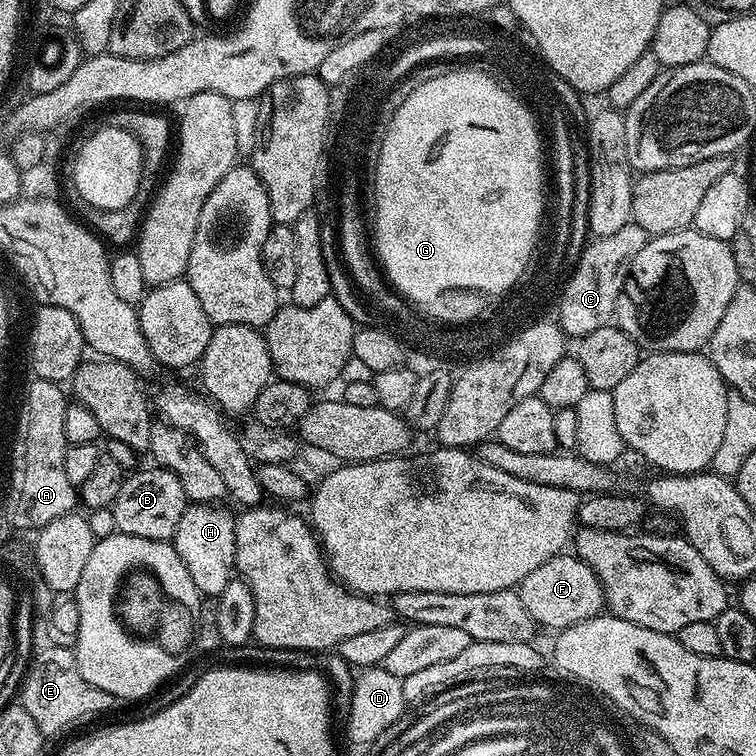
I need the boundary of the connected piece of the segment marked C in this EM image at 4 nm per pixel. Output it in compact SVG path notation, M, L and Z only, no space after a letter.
M629 222L626 226L622 226L622 230L606 236L597 236L584 247L584 253L580 256L580 261L575 264L572 272L576 273L569 278L568 285L560 292L560 296L565 300L561 312L560 329L563 330L565 337L579 338L599 328L609 327L610 321L616 314L616 303L620 293L624 291L624 279L628 276L628 271L638 250L642 250L642 246L646 246L649 239L648 232L642 230L642 226L638 226L635 222Z

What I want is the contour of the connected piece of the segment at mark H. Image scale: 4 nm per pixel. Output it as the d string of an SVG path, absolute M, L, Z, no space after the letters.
M189 503L188 509L182 514L182 519L178 521L178 530L174 530L170 541L178 550L178 558L186 562L186 570L190 570L190 578L194 581L194 586L199 590L201 597L204 598L220 597L222 590L226 590L226 586L234 579L236 572L236 551L234 550L236 516L220 507L224 506Z

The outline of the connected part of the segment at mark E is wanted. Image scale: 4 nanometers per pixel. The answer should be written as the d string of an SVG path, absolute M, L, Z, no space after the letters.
M47 647L33 655L18 700L23 704L26 714L34 718L34 723L38 725L38 730L42 730L44 737L52 738L110 711L114 697L106 694L106 690L98 690L98 686L90 686L90 682L82 678L82 670L78 670L73 649Z

